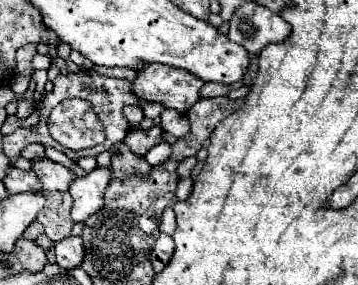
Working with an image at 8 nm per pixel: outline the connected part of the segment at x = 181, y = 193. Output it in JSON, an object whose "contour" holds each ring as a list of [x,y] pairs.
{"contour":[[[180,179],[178,189],[176,189],[176,199],[178,201],[186,201],[190,197],[190,193],[192,193],[192,187],[194,187],[192,179]]]}

